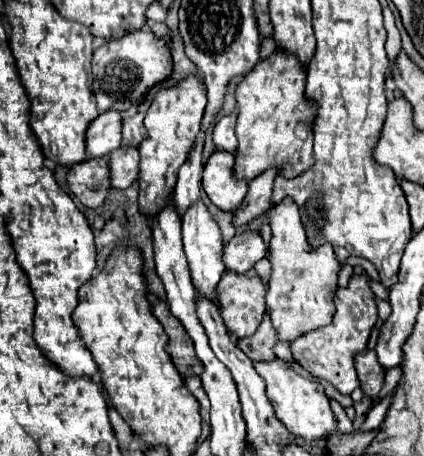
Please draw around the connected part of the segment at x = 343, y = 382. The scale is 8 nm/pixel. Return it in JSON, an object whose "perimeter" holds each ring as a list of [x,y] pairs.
{"perimeter":[[[352,274],[346,288],[338,288],[336,292],[336,312],[328,326],[314,328],[290,342],[290,350],[294,360],[306,368],[316,378],[328,380],[340,394],[352,394],[360,386],[360,380],[354,370],[354,356],[364,352],[368,346],[370,332],[378,320],[376,296],[370,288],[368,274]]]}

